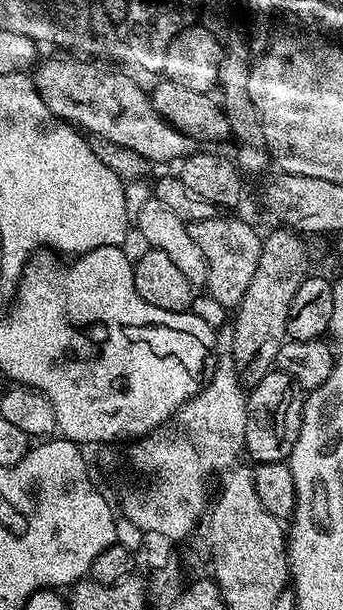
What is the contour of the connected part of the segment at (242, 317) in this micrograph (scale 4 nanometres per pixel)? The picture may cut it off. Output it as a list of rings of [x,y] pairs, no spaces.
[[[274,228],[262,240],[260,264],[256,264],[256,276],[244,292],[244,300],[233,311],[234,335],[230,338],[230,360],[238,371],[243,385],[253,386],[268,374],[277,363],[278,353],[285,342],[288,308],[292,308],[292,296],[296,288],[311,273],[306,250],[302,247],[303,235],[289,228]]]

